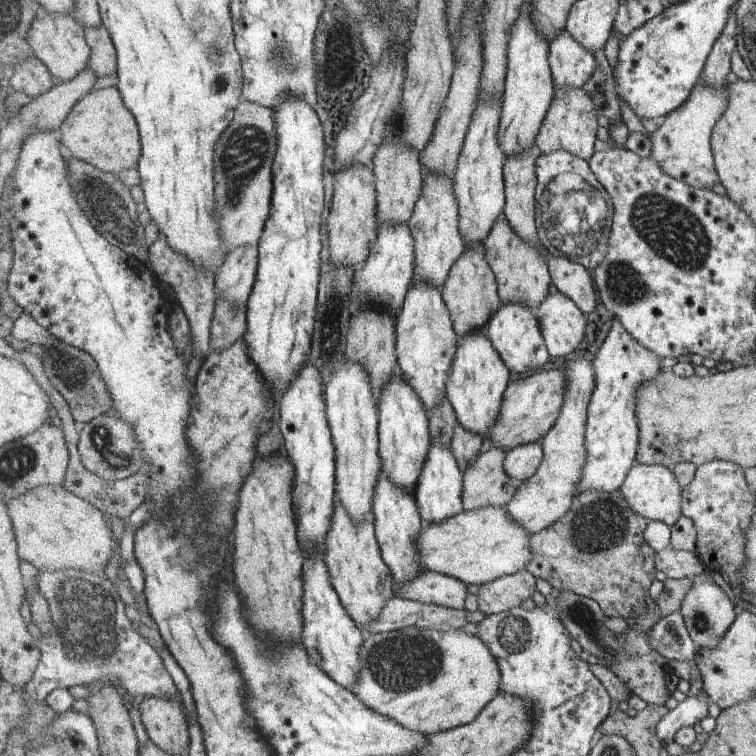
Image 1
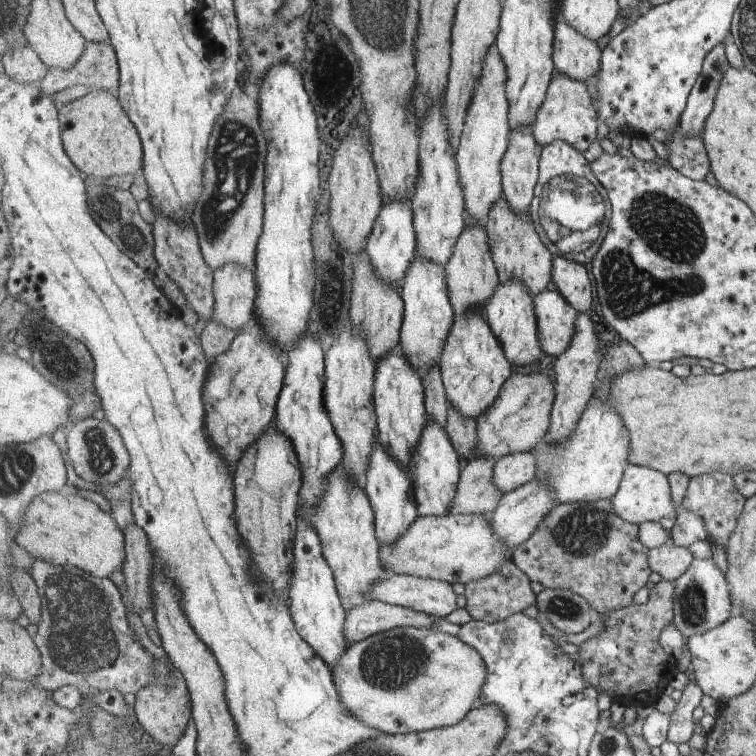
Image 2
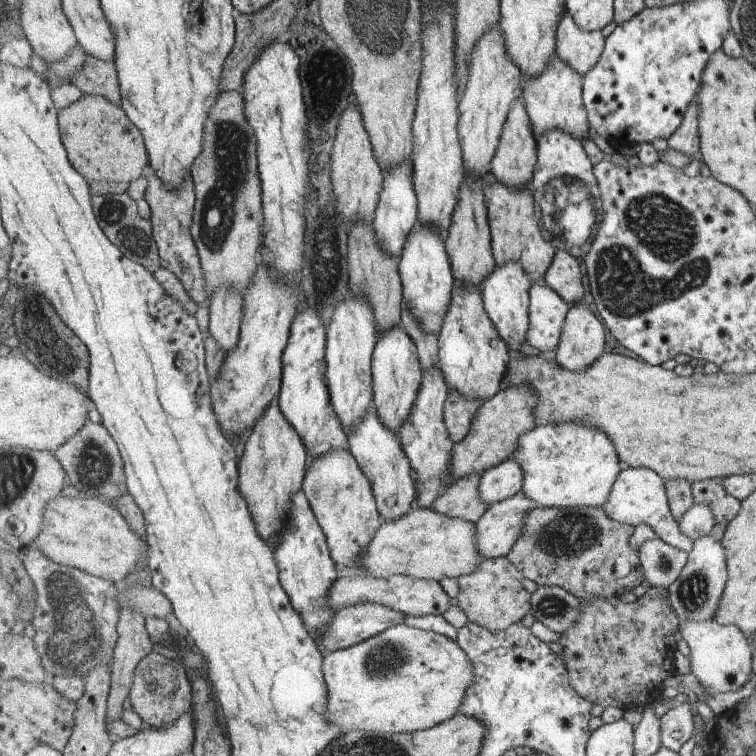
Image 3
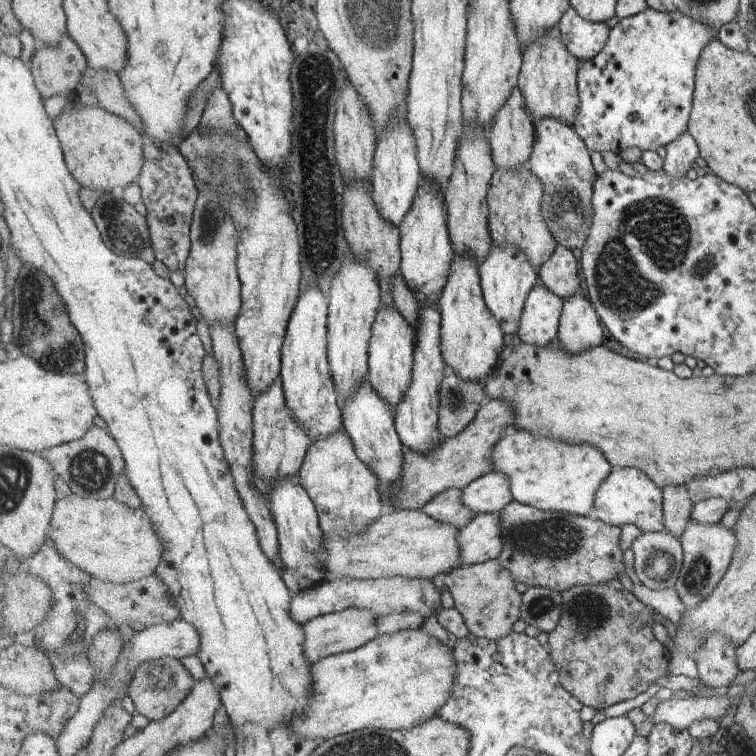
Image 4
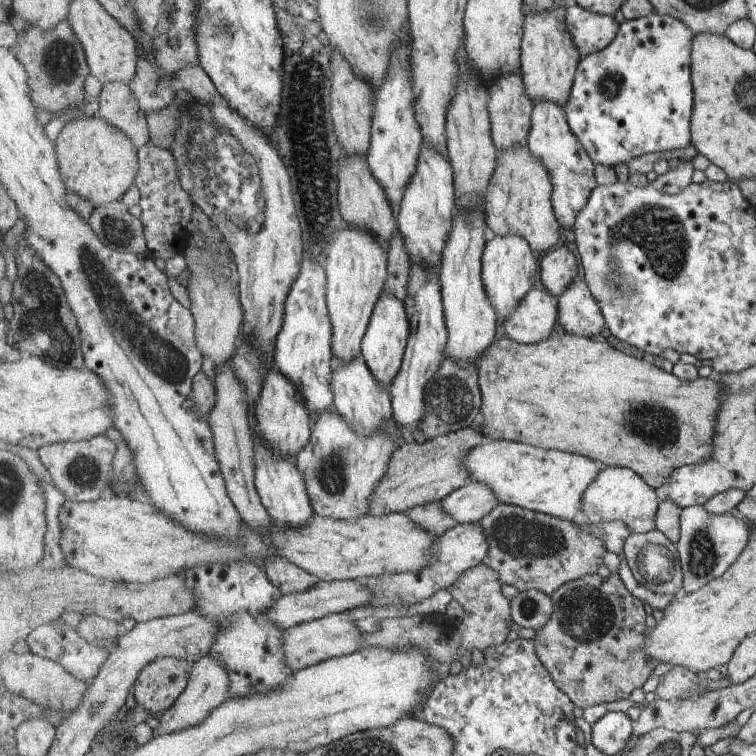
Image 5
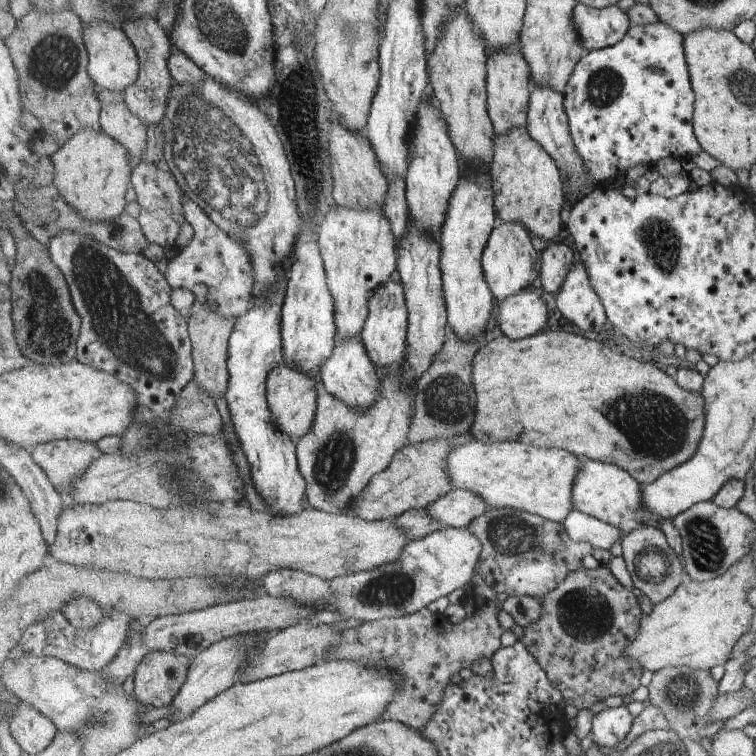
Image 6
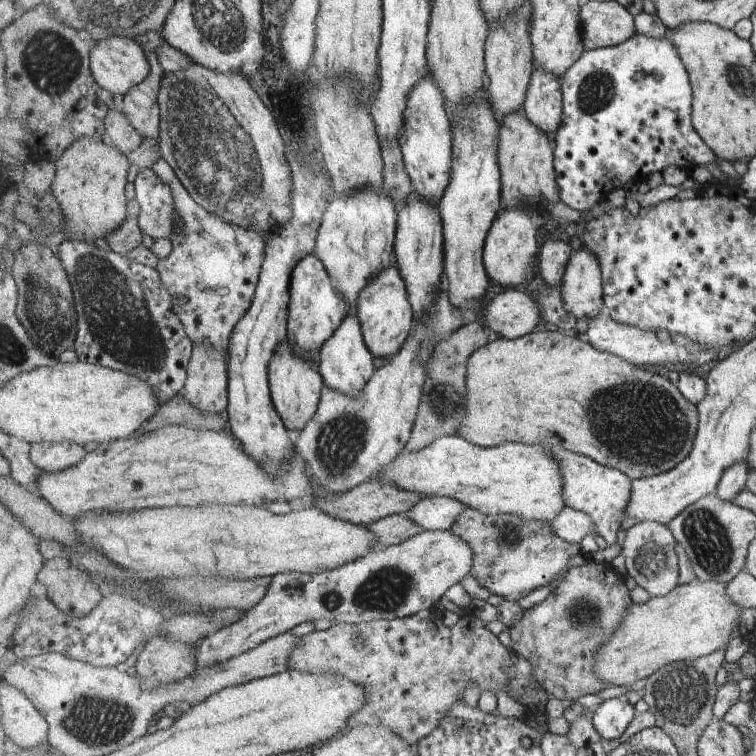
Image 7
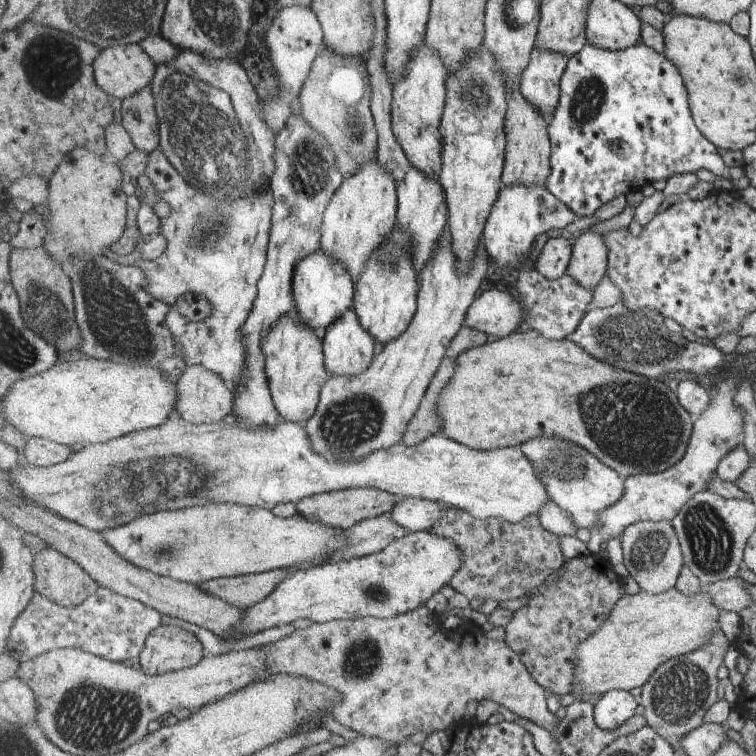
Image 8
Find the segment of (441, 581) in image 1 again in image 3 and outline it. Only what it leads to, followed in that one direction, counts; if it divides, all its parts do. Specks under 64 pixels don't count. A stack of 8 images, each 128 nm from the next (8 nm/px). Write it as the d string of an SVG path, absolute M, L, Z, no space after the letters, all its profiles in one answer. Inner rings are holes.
M365 574L356 577L340 576L329 592L331 608L337 611L345 607L361 603L379 603L407 616L439 616L444 615L451 608L451 597L439 581L433 579L420 579L411 575L393 575L389 578L375 578Z

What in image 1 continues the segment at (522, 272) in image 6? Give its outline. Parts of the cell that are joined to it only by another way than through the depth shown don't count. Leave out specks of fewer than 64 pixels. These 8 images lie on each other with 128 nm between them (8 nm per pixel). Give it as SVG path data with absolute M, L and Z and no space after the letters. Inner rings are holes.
M503 303L501 310L491 318L491 322L486 326L486 333L495 350L503 358L503 362L514 373L523 374L527 370L539 371L541 366L545 366L549 362L551 354L545 342L539 319L532 310L523 304Z

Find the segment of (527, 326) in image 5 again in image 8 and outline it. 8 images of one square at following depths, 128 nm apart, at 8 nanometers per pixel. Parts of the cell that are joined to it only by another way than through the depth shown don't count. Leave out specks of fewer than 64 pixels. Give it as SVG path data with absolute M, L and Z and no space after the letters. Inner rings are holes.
M493 288L475 299L464 325L500 339L515 334L516 328L524 329L525 322L525 310L521 302L517 302L508 291Z

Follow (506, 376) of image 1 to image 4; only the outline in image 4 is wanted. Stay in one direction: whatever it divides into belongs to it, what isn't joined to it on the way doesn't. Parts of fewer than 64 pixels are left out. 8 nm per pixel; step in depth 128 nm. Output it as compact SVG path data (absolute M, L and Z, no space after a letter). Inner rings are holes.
M456 255L453 261L453 270L449 274L447 288L443 290L440 300L442 312L441 352L446 366L453 368L459 378L465 382L480 382L483 384L487 374L499 366L501 352L505 346L504 330L500 322L491 314L484 298L480 273L481 263L473 256Z

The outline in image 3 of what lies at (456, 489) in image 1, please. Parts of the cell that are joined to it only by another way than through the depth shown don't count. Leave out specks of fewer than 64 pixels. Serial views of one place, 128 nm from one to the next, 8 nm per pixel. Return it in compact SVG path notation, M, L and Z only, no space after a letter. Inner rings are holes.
M431 368L423 372L423 376L421 392L417 396L413 412L407 418L405 426L401 426L399 435L405 454L412 462L412 470L415 473L416 486L419 488L417 500L419 509L431 509L437 502L437 498L445 492L446 487L455 481L451 477L450 466L453 462L453 449L456 442L451 439L444 421L445 403L450 393L445 375L440 368Z

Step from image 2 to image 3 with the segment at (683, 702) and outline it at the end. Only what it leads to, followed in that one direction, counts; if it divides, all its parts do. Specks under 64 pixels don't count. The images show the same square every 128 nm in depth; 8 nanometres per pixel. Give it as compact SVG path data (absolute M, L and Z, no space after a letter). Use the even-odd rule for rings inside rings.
M696 698L683 704L676 704L662 717L662 746L679 752L685 742L693 736L693 711L697 707Z

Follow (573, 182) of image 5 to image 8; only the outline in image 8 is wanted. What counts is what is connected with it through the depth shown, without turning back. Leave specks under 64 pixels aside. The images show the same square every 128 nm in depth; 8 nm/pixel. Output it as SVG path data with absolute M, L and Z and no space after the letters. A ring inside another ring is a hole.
M535 45L531 53L531 64L523 74L520 88L523 98L548 121L559 106L561 79L567 66L565 56L543 52Z

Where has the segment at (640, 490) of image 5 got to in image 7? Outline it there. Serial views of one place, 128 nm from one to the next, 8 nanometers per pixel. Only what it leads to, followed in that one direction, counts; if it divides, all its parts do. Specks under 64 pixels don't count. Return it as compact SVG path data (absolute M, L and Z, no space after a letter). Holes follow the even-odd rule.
M562 447L553 448L551 452L560 465L566 506L583 512L591 518L602 544L617 542L617 531L626 518L626 509L631 499L632 480L621 470L602 466L583 454L569 452Z

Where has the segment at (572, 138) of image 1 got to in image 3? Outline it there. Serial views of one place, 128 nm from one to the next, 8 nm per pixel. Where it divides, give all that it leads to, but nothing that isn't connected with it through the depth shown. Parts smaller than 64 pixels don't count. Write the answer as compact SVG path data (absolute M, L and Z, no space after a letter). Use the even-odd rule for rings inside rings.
M555 53L551 56L551 62L547 64L547 68L536 78L525 75L522 86L522 98L526 103L537 138L553 130L563 130L571 134L573 138L579 138L581 142L591 138L589 136L591 122L589 122L587 106L585 106L584 77L565 60L561 60L559 54Z

